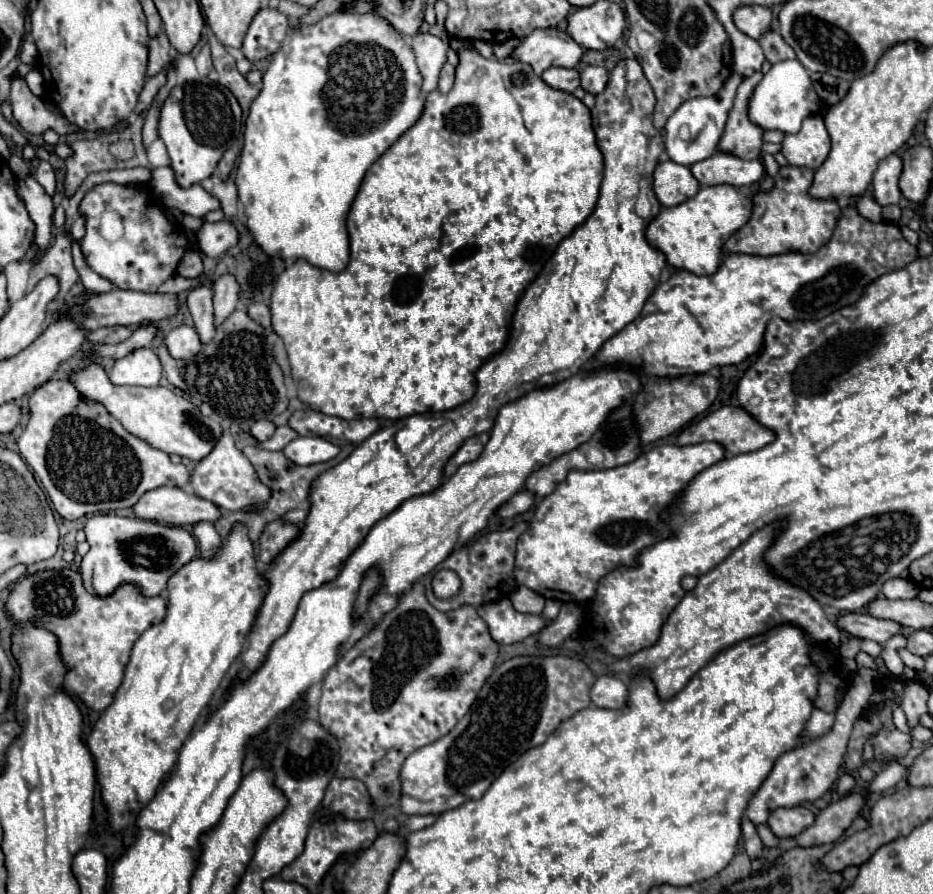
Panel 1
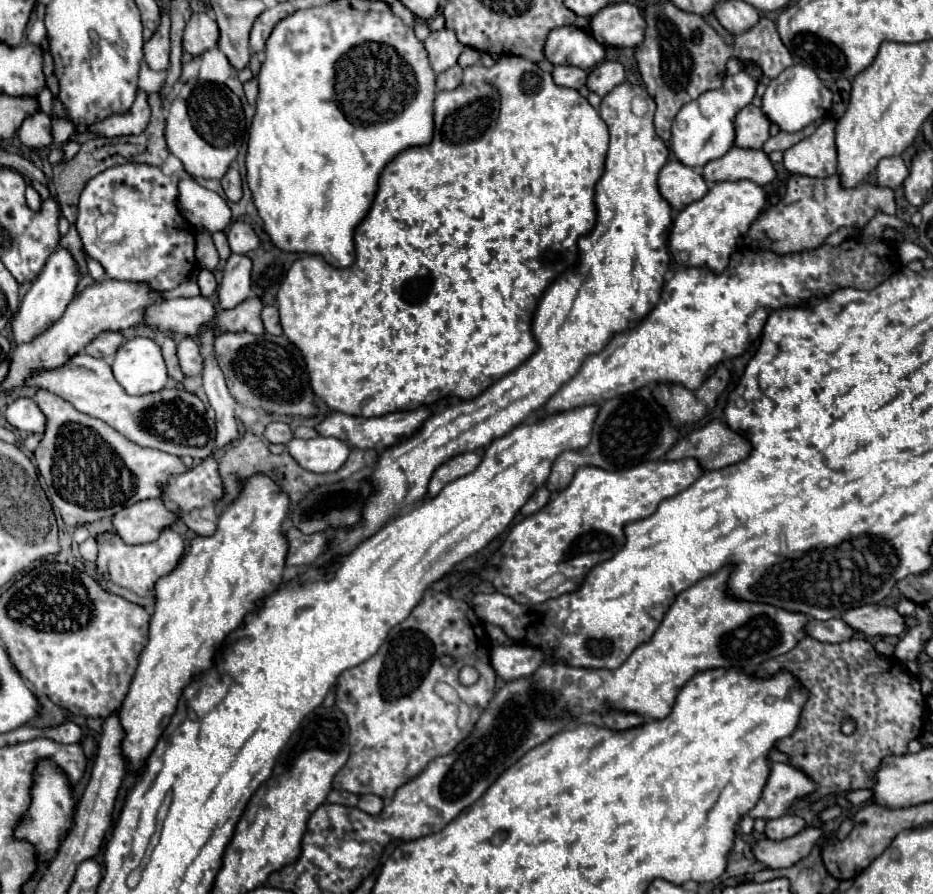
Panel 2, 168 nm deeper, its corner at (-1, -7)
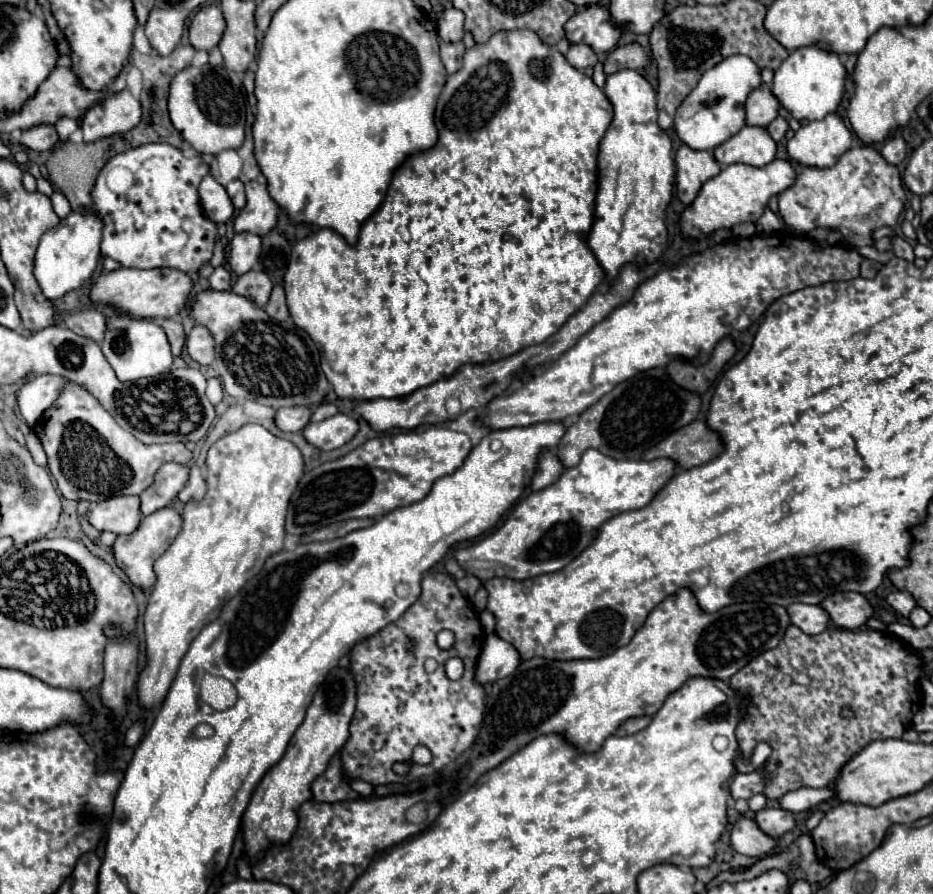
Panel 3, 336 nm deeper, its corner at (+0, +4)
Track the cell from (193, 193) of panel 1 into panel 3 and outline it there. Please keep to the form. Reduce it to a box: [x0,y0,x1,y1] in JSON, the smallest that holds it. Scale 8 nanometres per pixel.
[200,175,234,223]

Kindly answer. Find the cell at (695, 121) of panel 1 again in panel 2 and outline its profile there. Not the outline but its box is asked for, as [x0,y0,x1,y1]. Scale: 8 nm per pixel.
[671,70,757,168]

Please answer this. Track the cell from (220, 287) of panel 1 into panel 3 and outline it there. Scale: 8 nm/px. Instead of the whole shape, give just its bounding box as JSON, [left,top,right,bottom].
[230,231,262,275]

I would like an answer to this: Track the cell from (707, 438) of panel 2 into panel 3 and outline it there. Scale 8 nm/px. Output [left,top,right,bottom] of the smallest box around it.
[642,421,722,469]

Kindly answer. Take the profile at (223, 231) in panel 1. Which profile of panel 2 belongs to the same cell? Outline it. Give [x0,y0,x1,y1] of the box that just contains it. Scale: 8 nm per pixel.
[227,222,259,254]

